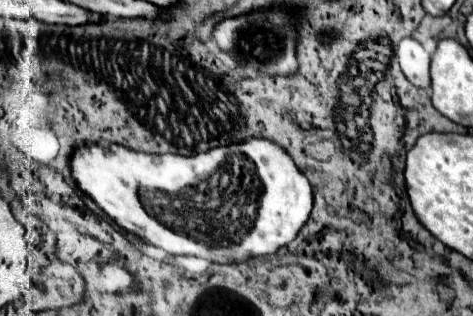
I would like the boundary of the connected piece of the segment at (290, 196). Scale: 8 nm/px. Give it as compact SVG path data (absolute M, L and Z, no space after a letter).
M248 138L248 142L212 148L188 158L180 154L144 154L120 144L84 144L72 152L70 172L76 188L92 198L124 232L146 240L170 256L198 256L220 264L274 254L296 238L312 210L312 188L308 178L298 170L284 148L266 138Z

